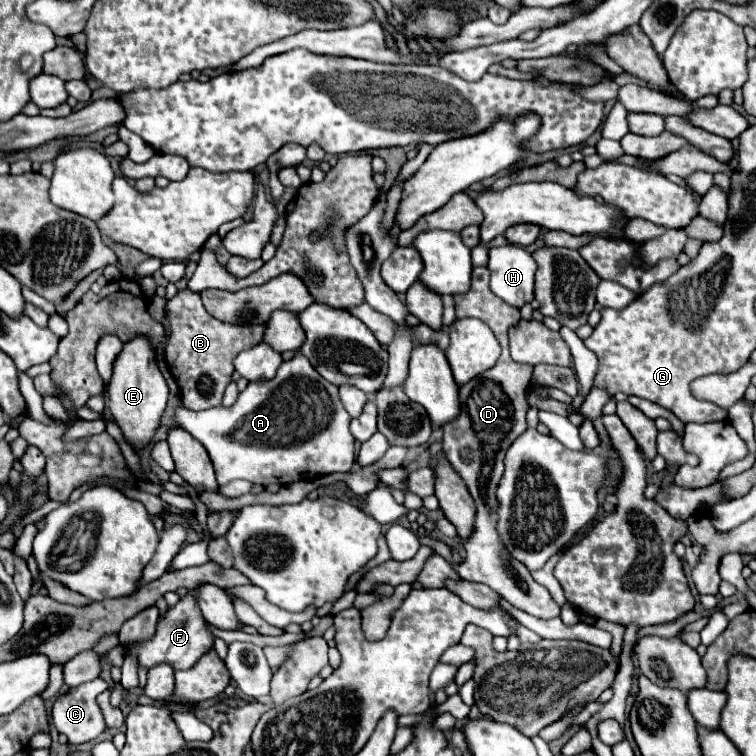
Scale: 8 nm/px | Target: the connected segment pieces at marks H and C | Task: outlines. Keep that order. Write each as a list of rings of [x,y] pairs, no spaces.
[[[506,244],[492,248],[488,268],[492,272],[490,288],[498,298],[514,308],[522,308],[534,300],[536,262],[522,246]]]
[[[96,678],[56,698],[52,708],[52,724],[58,734],[68,738],[68,744],[78,746],[92,742],[106,730],[104,718],[96,704],[96,696],[106,688],[108,684],[102,678]]]

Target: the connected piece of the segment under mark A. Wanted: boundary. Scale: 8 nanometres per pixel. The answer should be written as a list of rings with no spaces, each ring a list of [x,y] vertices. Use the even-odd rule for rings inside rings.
[[[296,354],[292,360],[288,362],[282,362],[276,378],[272,380],[266,380],[266,382],[250,382],[248,388],[238,396],[236,404],[230,406],[230,408],[224,408],[224,406],[218,406],[218,408],[210,408],[210,410],[204,410],[204,412],[192,412],[192,410],[186,410],[186,408],[178,408],[176,410],[176,416],[174,416],[174,422],[188,430],[198,442],[202,442],[202,446],[206,448],[210,458],[212,458],[212,464],[214,464],[214,472],[216,472],[216,480],[220,486],[228,484],[230,480],[234,478],[242,478],[242,480],[248,480],[252,484],[260,484],[260,486],[268,486],[268,484],[292,484],[296,480],[312,480],[312,478],[320,478],[320,476],[326,476],[326,474],[334,474],[334,472],[350,472],[354,460],[356,460],[356,454],[354,454],[354,436],[350,434],[350,414],[344,410],[340,398],[338,398],[338,388],[332,386],[330,382],[324,382],[324,378],[320,378],[320,374],[316,374],[316,370],[312,370],[308,358],[304,358],[302,354]]]

